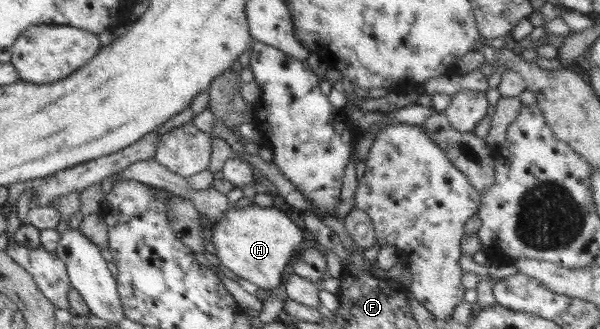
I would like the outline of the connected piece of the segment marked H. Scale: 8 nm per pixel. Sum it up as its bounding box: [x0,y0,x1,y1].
[212,204,304,291]

